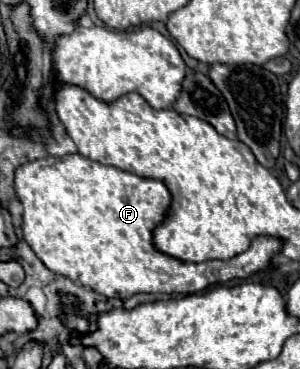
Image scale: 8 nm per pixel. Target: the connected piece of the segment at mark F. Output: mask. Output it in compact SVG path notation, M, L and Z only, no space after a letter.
M68 154L54 166L46 166L46 160L36 160L16 170L16 194L24 206L22 214L22 236L36 252L36 256L54 274L66 276L92 288L108 298L126 300L138 292L164 292L164 294L194 294L214 284L224 284L234 278L248 278L256 272L272 268L272 258L280 254L282 240L274 236L256 236L250 248L230 260L208 260L200 264L182 262L154 248L152 230L164 222L170 208L170 190L160 180L140 178L136 174L92 162L80 154Z

